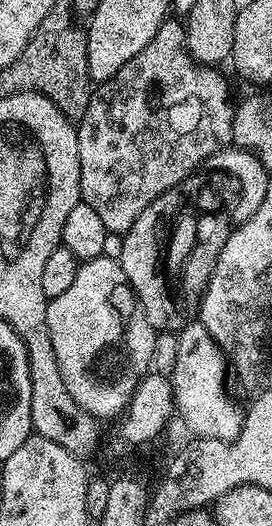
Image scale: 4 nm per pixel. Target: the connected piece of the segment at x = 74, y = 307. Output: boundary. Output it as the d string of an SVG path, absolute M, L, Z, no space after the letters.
M105 254L83 261L78 274L74 274L74 286L51 297L46 310L46 326L50 342L54 346L54 354L58 358L58 370L62 370L62 382L66 382L70 398L74 398L74 402L78 402L82 410L86 410L100 422L105 422L111 416L119 417L127 408L141 378L149 375L153 367L152 355L157 333L150 326L136 291L128 285L119 259L112 257L111 260L110 256Z

